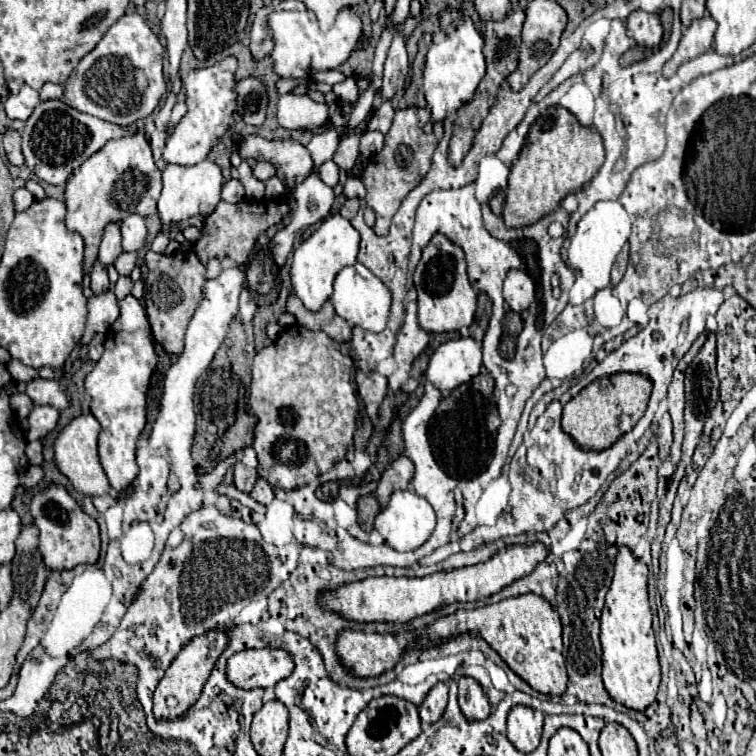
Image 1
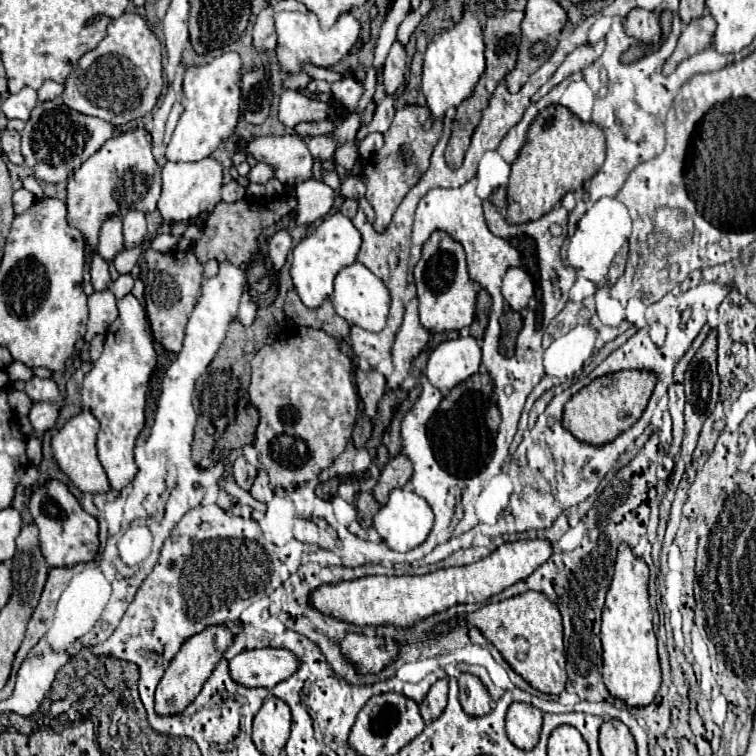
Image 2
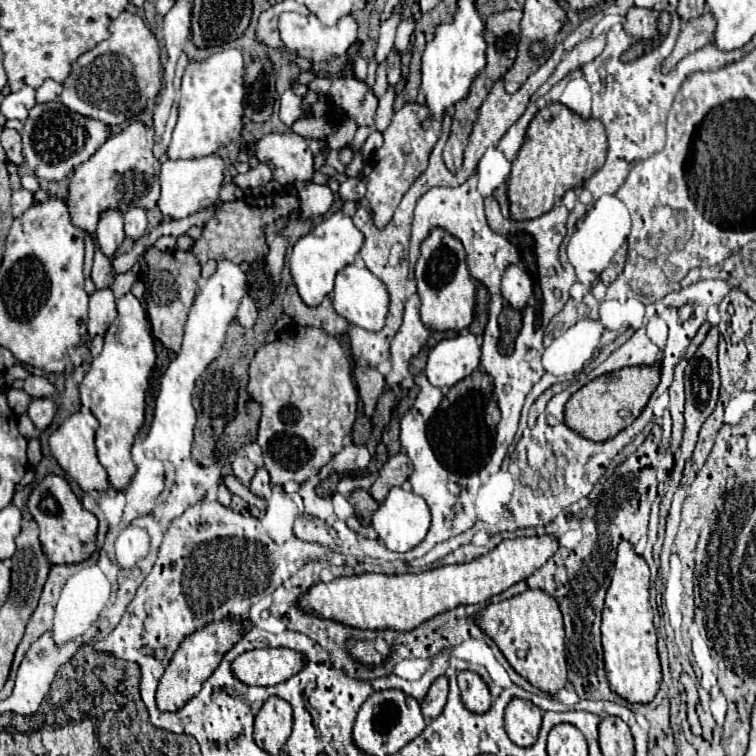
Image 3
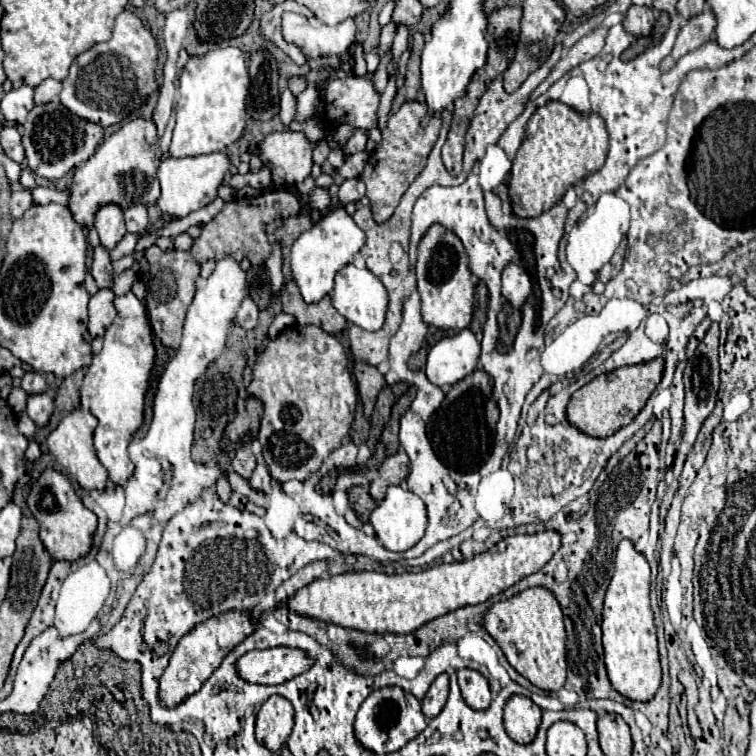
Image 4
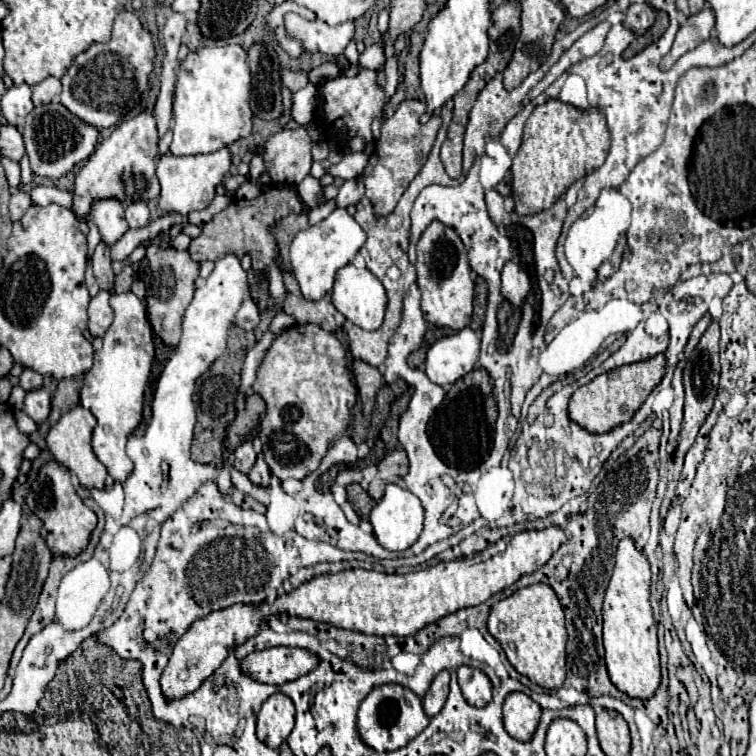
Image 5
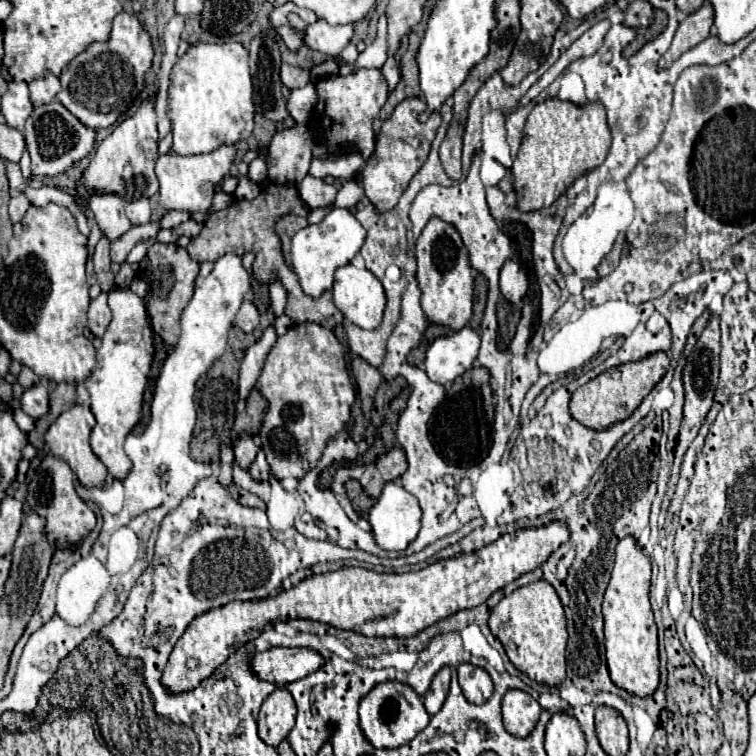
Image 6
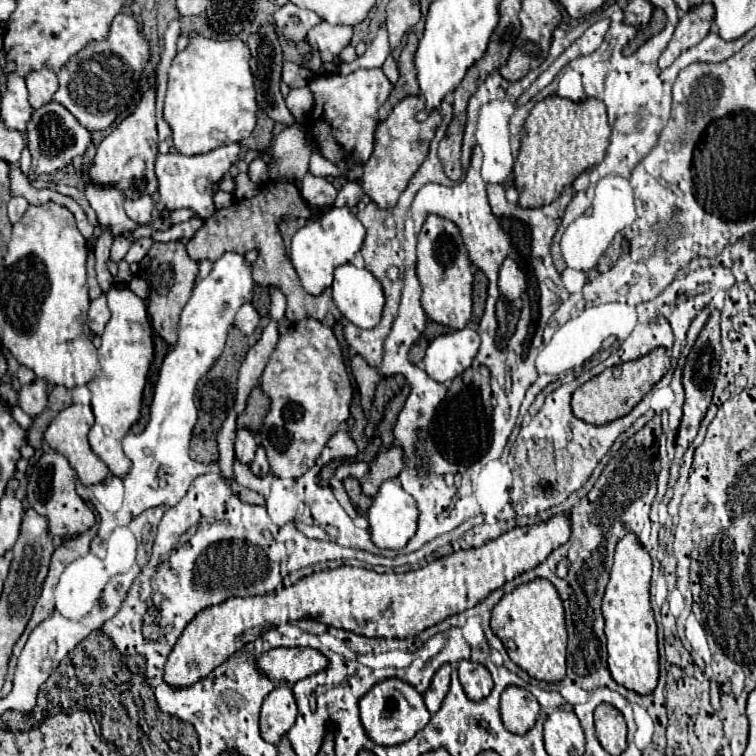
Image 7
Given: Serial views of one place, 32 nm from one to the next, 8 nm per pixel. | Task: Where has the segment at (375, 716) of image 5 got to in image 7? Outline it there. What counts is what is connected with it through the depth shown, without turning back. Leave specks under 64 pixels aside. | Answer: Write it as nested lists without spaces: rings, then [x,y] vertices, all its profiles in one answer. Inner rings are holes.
[[[388,678],[384,682],[378,682],[362,700],[360,700],[360,718],[362,726],[368,734],[368,738],[378,744],[378,746],[398,746],[408,742],[410,738],[416,736],[428,722],[430,722],[430,712],[424,706],[422,694],[416,692],[410,684],[398,680],[398,678]]]

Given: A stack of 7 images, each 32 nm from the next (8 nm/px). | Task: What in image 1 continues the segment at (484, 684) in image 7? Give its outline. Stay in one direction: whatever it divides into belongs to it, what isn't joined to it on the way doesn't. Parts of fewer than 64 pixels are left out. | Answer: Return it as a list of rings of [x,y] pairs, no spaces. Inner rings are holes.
[[[458,678],[458,704],[462,714],[470,720],[470,722],[478,722],[490,716],[492,708],[488,704],[488,698],[484,694],[484,690],[480,688],[480,684],[472,678]]]

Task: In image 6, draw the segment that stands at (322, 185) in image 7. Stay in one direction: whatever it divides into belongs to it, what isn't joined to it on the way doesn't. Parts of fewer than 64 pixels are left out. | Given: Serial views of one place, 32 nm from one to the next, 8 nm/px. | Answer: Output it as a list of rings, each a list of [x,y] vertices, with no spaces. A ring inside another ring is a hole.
[[[306,176],[304,182],[298,186],[298,192],[300,192],[300,198],[312,210],[312,208],[318,208],[318,206],[332,204],[338,190],[332,184],[324,184],[324,180],[316,180],[312,176]]]

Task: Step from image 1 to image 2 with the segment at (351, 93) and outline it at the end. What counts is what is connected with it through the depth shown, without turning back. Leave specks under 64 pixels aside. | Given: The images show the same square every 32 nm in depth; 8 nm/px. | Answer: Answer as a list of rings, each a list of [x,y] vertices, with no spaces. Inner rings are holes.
[[[344,76],[340,82],[334,82],[332,84],[334,98],[340,104],[344,104],[350,112],[356,110],[356,104],[358,104],[362,92],[364,92],[364,88],[362,88],[362,84],[354,76]]]

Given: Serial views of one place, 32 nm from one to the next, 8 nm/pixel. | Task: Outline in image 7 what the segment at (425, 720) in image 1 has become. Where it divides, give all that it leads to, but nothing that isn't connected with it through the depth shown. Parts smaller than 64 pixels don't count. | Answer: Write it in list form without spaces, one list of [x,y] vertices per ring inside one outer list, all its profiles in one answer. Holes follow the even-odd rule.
[[[444,664],[432,678],[432,684],[430,688],[426,690],[424,694],[424,702],[426,702],[426,708],[430,714],[436,714],[448,694],[448,686],[450,686],[450,664]]]

